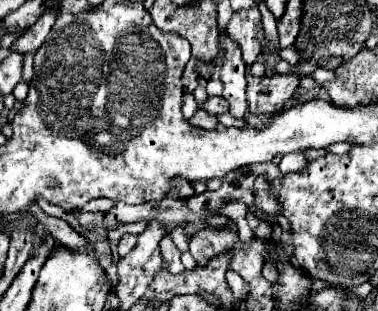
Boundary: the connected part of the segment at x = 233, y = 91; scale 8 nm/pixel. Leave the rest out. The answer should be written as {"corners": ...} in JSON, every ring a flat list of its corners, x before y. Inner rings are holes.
{"corners":[[220,31,220,47,224,49,224,61,220,69,220,81,224,85,222,97,230,103,230,115,236,119,246,117,246,69,240,57,240,47,228,37,226,31]]}

